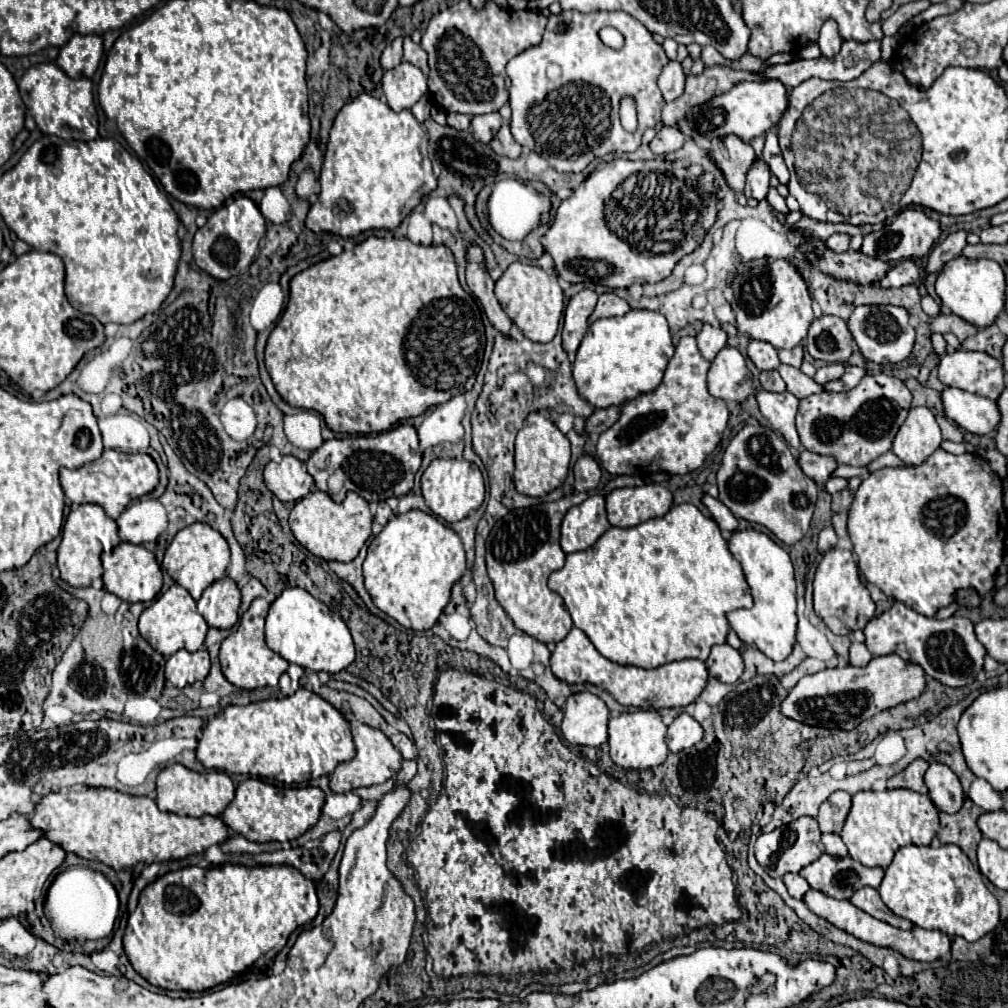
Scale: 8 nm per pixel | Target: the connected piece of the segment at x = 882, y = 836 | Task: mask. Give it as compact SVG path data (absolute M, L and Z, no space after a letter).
M884 789L880 793L860 791L852 797L852 809L840 833L854 861L866 867L886 869L898 847L904 845L930 845L938 833L938 809L928 795L910 789Z

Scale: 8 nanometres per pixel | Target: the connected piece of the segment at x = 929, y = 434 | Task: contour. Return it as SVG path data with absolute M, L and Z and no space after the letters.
M912 407L894 439L892 451L906 465L920 465L940 447L940 443L940 427L934 413L928 407Z

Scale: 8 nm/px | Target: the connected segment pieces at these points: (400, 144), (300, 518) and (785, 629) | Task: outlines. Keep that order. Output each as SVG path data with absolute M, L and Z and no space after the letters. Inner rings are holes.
M362 93L336 115L320 171L320 185L322 191L318 193L318 201L310 207L306 217L306 227L310 231L358 237L368 229L396 229L422 197L436 189L436 177L428 157L428 135L410 111L394 113L384 101Z
M312 491L292 507L288 523L298 543L306 547L312 555L326 561L352 561L372 535L372 513L368 501L352 491L342 503L334 503L324 491Z
M736 529L728 537L728 551L740 561L746 583L750 587L754 605L750 609L736 609L726 615L730 629L736 631L742 643L760 649L774 661L784 661L796 643L796 583L788 553L774 543L766 533L756 529Z

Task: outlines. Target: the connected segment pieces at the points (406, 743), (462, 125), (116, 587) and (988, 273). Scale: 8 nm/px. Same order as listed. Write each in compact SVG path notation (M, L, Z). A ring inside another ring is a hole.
M394 733L394 735L390 735L390 741L392 741L392 745L400 751L402 759L416 759L414 743L412 743L404 733Z
M448 113L446 121L450 127L454 129L468 129L470 127L470 115L462 115L462 113Z
M120 543L112 551L102 553L102 563L104 563L102 581L106 591L118 595L122 601L130 601L130 603L152 601L162 587L162 573L156 563L156 557L152 551L144 549L142 545Z
M962 255L954 257L940 269L934 287L944 307L948 307L954 315L962 317L964 321L976 323L978 327L992 325L996 315L1004 309L1006 281L1000 265L992 259L968 259Z

